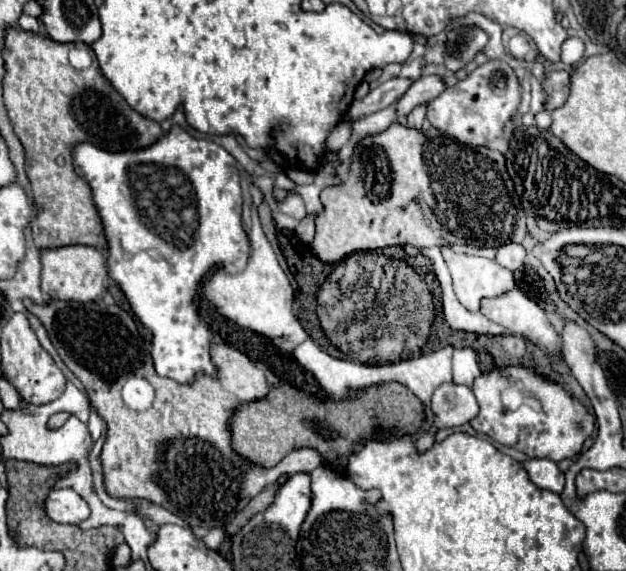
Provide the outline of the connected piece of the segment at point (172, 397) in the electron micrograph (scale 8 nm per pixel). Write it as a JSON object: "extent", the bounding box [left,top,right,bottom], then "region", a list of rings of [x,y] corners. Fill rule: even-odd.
{"extent":[23,299,321,527],"region":[[[31,299],[23,301],[27,311],[37,315],[41,325],[47,329],[47,335],[61,355],[63,363],[69,371],[83,383],[91,407],[99,413],[99,417],[107,425],[107,439],[101,451],[101,465],[103,465],[103,481],[105,489],[111,497],[119,499],[149,499],[159,503],[169,511],[179,511],[179,515],[191,527],[225,527],[257,493],[265,487],[277,483],[281,473],[297,473],[297,471],[313,471],[321,465],[321,455],[311,447],[293,449],[283,463],[273,469],[263,469],[253,465],[251,461],[239,457],[231,449],[231,433],[227,419],[231,411],[247,401],[259,399],[267,395],[269,383],[261,369],[257,369],[247,355],[233,349],[227,343],[211,343],[211,361],[217,367],[217,375],[199,373],[191,383],[177,383],[169,377],[161,377],[153,369],[151,353],[145,347],[143,337],[137,331],[135,319],[123,311],[119,305],[105,305],[105,303],[77,303],[77,301],[59,301],[53,299],[47,305],[39,305]],[[129,377],[143,377],[151,383],[157,395],[157,403],[147,411],[133,411],[125,405],[121,397],[121,389]]]}

